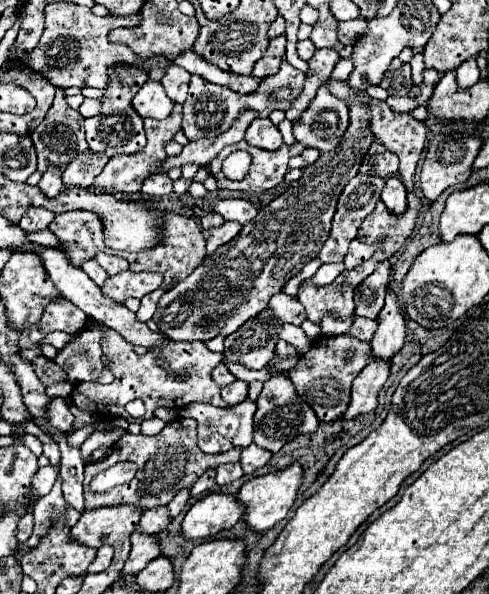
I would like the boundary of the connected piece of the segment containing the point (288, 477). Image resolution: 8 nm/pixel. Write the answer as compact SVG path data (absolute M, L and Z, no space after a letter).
M291 462L287 468L277 470L277 472L269 472L265 476L257 476L247 480L239 494L237 500L247 508L245 510L245 522L255 530L255 532L265 532L269 528L273 528L277 522L281 522L289 508L293 506L295 498L297 498L297 490L303 482L303 466L299 462Z

